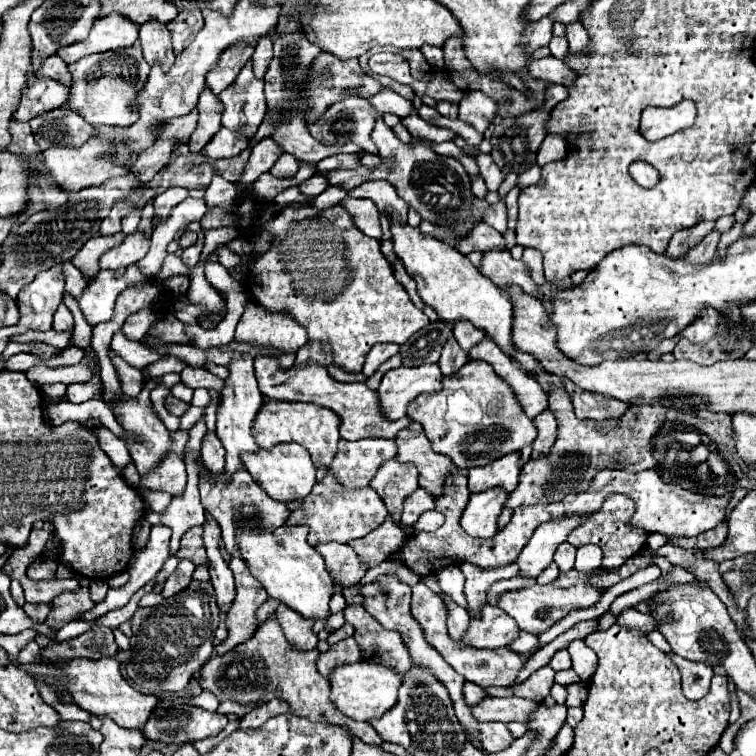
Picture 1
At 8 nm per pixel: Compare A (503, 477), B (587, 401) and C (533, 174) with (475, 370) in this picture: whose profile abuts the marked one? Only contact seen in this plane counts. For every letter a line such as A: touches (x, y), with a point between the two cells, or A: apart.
A: touches (492, 461)
B: apart
C: apart

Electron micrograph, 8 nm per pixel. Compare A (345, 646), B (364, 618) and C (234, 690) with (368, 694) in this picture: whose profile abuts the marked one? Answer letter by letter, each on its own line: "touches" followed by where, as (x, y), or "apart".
A: touches (342, 665)
B: touches (383, 665)
C: touches (339, 709)

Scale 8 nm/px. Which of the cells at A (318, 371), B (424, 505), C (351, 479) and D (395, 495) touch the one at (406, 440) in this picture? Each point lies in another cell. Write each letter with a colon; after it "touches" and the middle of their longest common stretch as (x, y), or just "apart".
A: touches (402, 429)
B: touches (427, 490)
C: touches (396, 447)
D: touches (414, 464)

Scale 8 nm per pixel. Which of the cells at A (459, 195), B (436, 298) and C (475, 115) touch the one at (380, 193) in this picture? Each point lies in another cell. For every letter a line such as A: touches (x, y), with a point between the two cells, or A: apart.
A: touches (389, 183)
B: touches (397, 219)
C: apart

